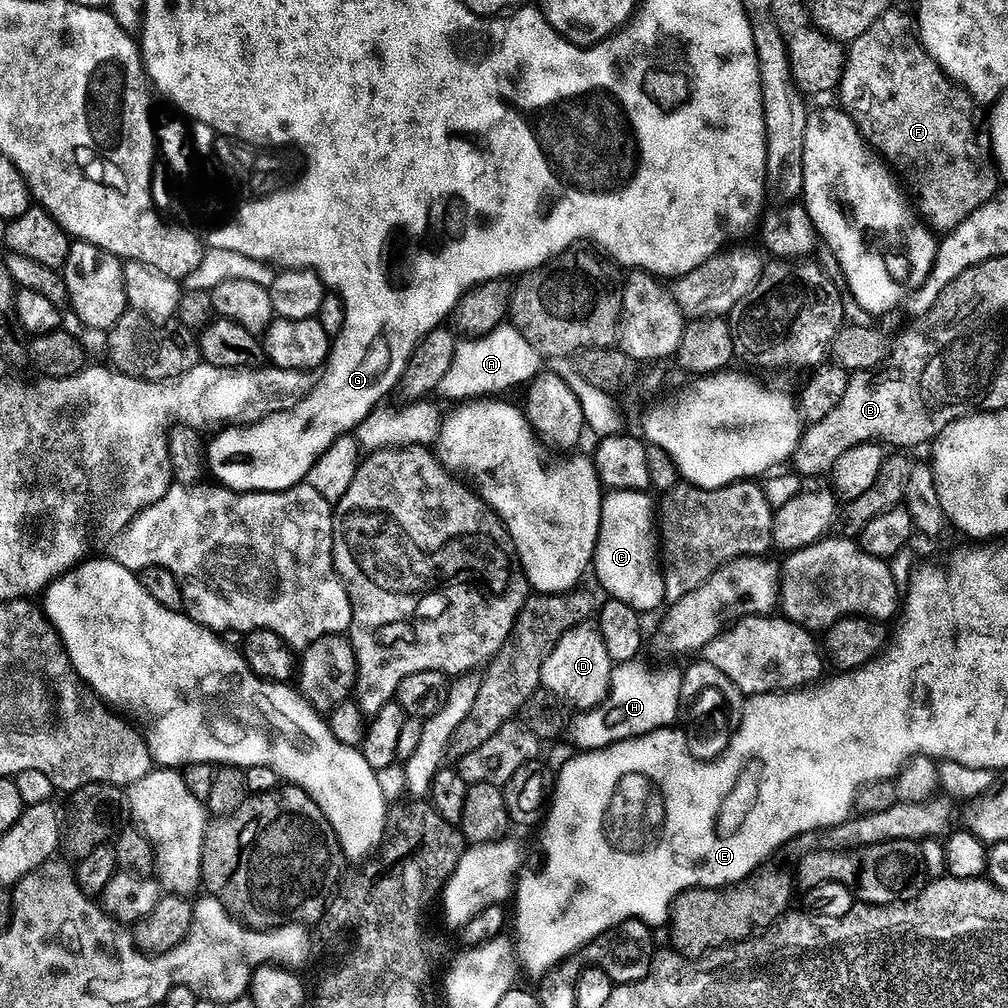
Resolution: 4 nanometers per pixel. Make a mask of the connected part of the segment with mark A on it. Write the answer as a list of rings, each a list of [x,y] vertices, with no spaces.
[[[501,326],[493,332],[472,338],[469,344],[461,343],[454,358],[454,366],[440,377],[439,395],[448,400],[466,402],[471,398],[492,398],[497,394],[508,394],[519,384],[531,385],[541,375],[540,356],[542,352],[533,341],[527,340],[516,328]]]

